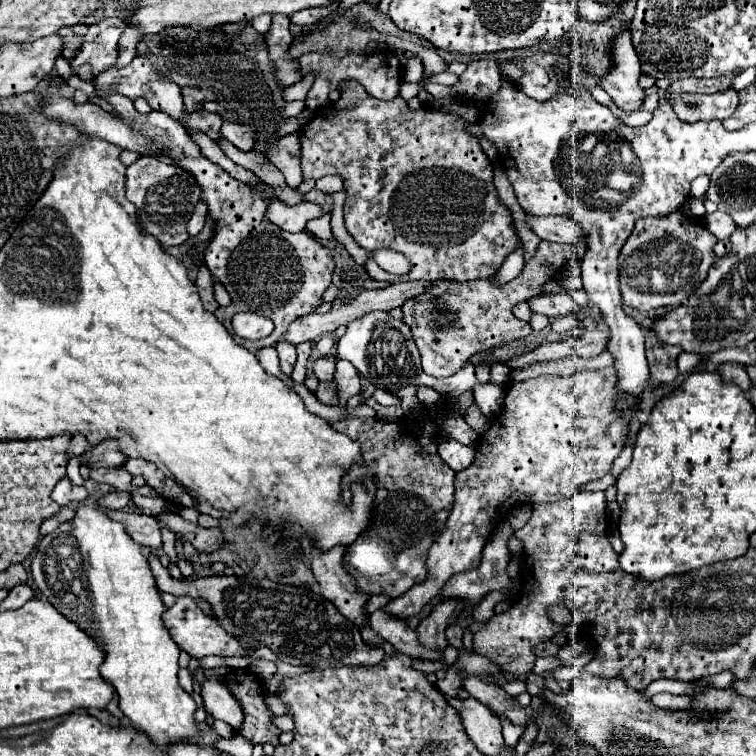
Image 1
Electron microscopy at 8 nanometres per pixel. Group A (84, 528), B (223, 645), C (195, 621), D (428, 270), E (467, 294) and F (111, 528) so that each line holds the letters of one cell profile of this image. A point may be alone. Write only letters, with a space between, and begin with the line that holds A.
A F
B C
D
E

